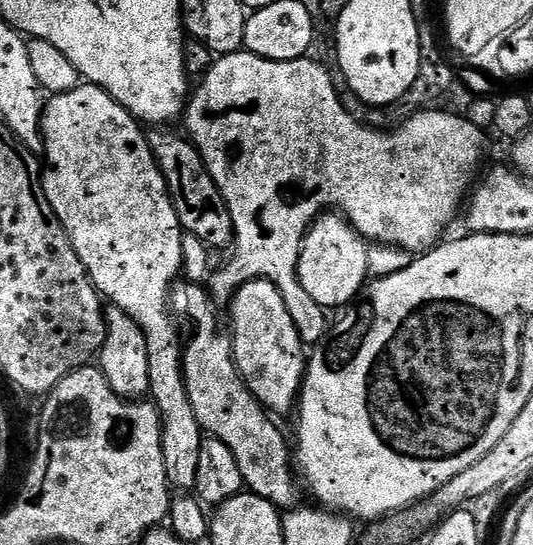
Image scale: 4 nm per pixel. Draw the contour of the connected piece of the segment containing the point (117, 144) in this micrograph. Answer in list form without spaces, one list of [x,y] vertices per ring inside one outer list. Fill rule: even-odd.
[[[78,83],[71,91],[52,94],[44,102],[41,110],[41,140],[43,142],[43,176],[41,186],[51,203],[51,207],[55,211],[55,215],[59,219],[59,223],[65,229],[65,234],[69,237],[71,247],[75,247],[75,255],[79,255],[79,259],[83,263],[87,275],[93,280],[93,285],[97,289],[97,292],[101,294],[102,298],[112,308],[127,311],[127,315],[131,315],[131,319],[135,319],[135,323],[139,323],[139,327],[147,339],[148,396],[151,398],[153,404],[157,406],[157,410],[161,416],[163,467],[167,470],[169,484],[177,491],[196,490],[197,484],[195,483],[195,478],[199,475],[199,451],[201,450],[203,440],[203,430],[199,419],[195,419],[195,411],[191,411],[191,401],[185,387],[185,376],[181,370],[183,333],[181,337],[176,323],[173,322],[175,320],[174,314],[171,312],[171,294],[173,287],[178,284],[179,278],[183,273],[181,268],[181,264],[183,263],[183,230],[179,223],[179,215],[175,215],[175,207],[169,198],[169,188],[161,174],[161,168],[157,166],[157,160],[153,157],[146,130],[143,128],[142,122],[138,121],[136,117],[132,117],[119,103],[115,103],[115,99],[111,99],[111,95],[107,95],[107,91],[103,91],[97,85]]]

